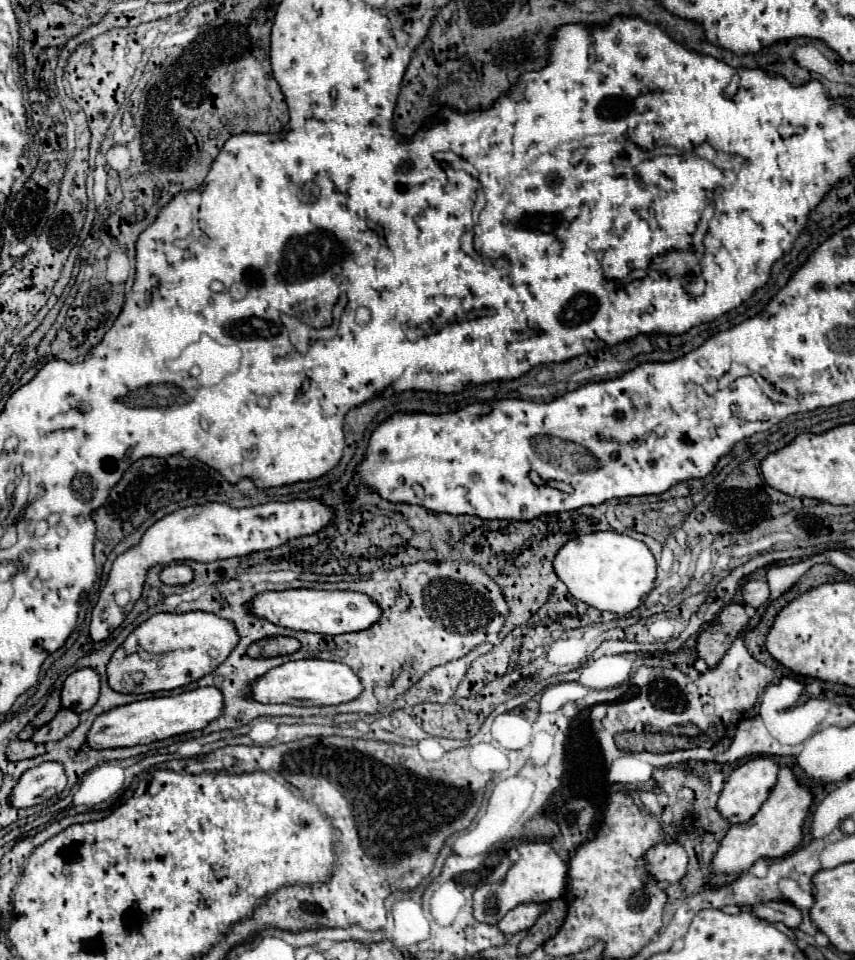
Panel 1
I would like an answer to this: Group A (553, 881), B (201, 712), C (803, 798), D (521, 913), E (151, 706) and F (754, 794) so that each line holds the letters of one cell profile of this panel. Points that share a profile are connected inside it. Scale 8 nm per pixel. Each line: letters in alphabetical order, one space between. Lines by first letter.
A
B E
C
D
F

